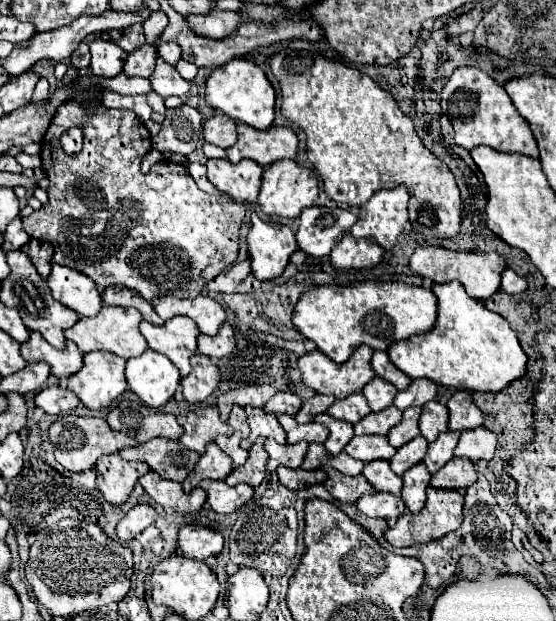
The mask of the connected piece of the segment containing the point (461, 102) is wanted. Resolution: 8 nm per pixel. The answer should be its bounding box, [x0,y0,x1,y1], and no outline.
[442,68,538,158]

